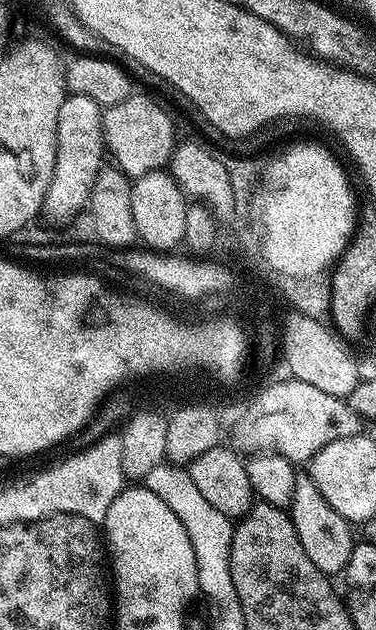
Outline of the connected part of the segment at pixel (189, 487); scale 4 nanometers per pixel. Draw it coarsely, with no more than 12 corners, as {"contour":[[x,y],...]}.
{"contour":[[183,465],[142,482],[170,504],[194,548],[200,594],[234,593],[233,519]]}

